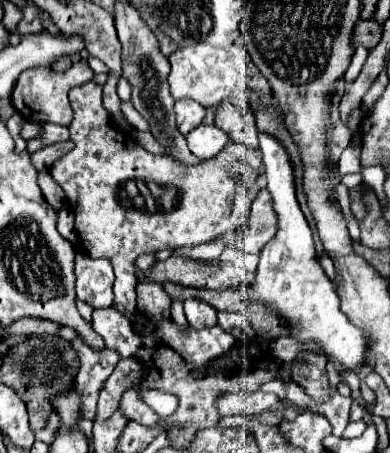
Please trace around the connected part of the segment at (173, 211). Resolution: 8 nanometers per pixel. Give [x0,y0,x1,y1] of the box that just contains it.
[49,82,261,318]

